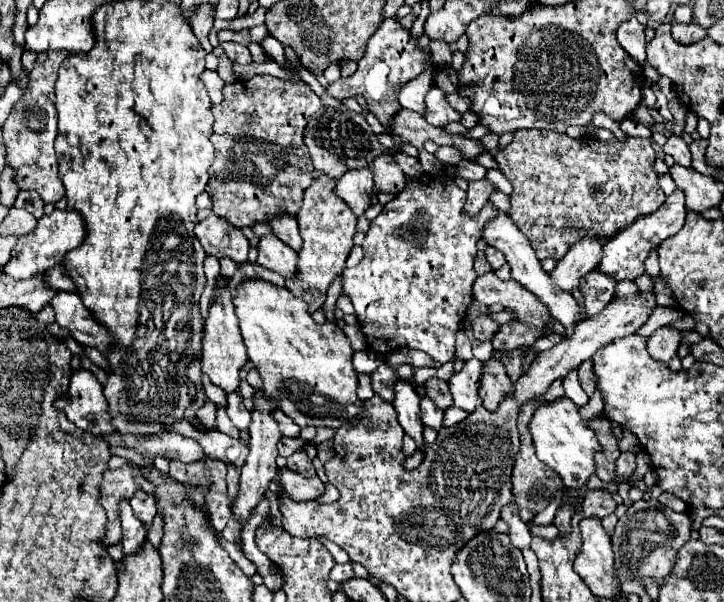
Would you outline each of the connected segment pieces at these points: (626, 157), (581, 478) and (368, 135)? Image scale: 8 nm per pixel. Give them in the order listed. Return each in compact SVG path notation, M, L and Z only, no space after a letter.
M523 129L515 131L511 143L495 153L495 161L499 165L499 171L509 179L513 187L513 193L509 195L509 217L529 239L537 259L561 259L567 249L581 239L609 239L611 233L623 229L625 225L629 225L629 221L635 221L635 217L659 209L659 205L665 201L665 193L661 191L657 173L653 169L653 143L651 139L643 137L629 137L625 141L601 141L593 135L573 139L567 133Z
M559 397L555 401L541 403L531 417L529 431L533 435L537 457L545 465L549 465L555 473L559 473L565 487L575 487L575 489L583 487L589 481L589 477L595 473L593 453L601 451L601 445L595 439L593 431L589 429L587 421L579 417L577 405L569 397Z
M321 107L317 113L309 117L307 127L303 131L303 143L309 149L315 169L323 171L331 179L341 177L347 169L367 167L379 153L387 151L385 147L379 145L375 133L371 131L363 115L351 109L335 109L335 107Z

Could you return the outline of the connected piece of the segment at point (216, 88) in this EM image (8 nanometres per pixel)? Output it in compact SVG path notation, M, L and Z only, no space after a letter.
M205 69L205 71L201 73L201 81L203 81L205 87L207 87L207 93L209 93L209 97L211 97L211 103L217 105L217 103L223 99L223 95L221 95L223 79L217 75L217 71Z

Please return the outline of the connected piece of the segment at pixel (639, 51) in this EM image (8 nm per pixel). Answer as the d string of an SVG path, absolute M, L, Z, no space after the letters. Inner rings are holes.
M635 17L621 23L621 27L617 29L617 39L621 43L621 47L639 63L643 65L646 61L646 39L645 26L641 25Z

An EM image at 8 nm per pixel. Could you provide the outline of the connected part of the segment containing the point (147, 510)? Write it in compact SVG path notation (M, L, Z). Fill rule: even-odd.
M137 491L133 497L131 497L131 507L133 507L133 513L137 519L143 521L143 525L151 525L155 513L157 513L157 503L155 503L155 497L153 495L147 495L145 491Z

